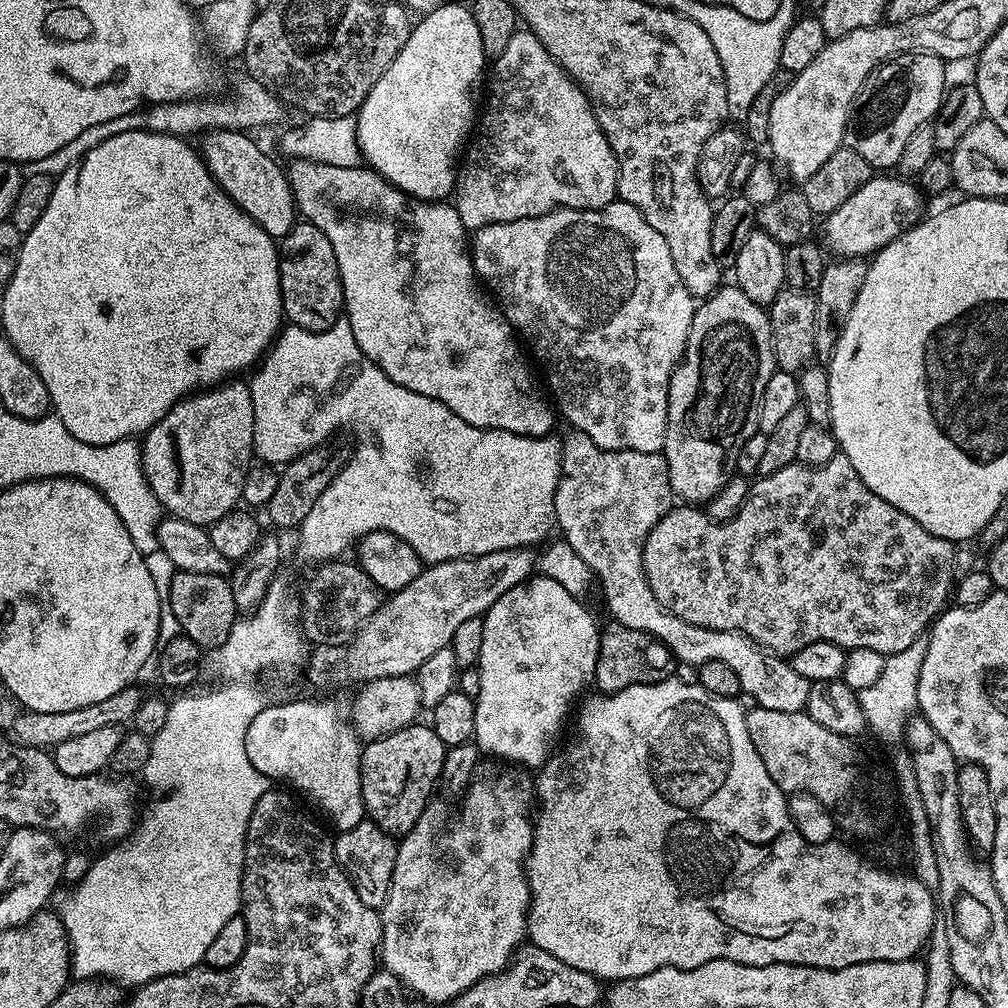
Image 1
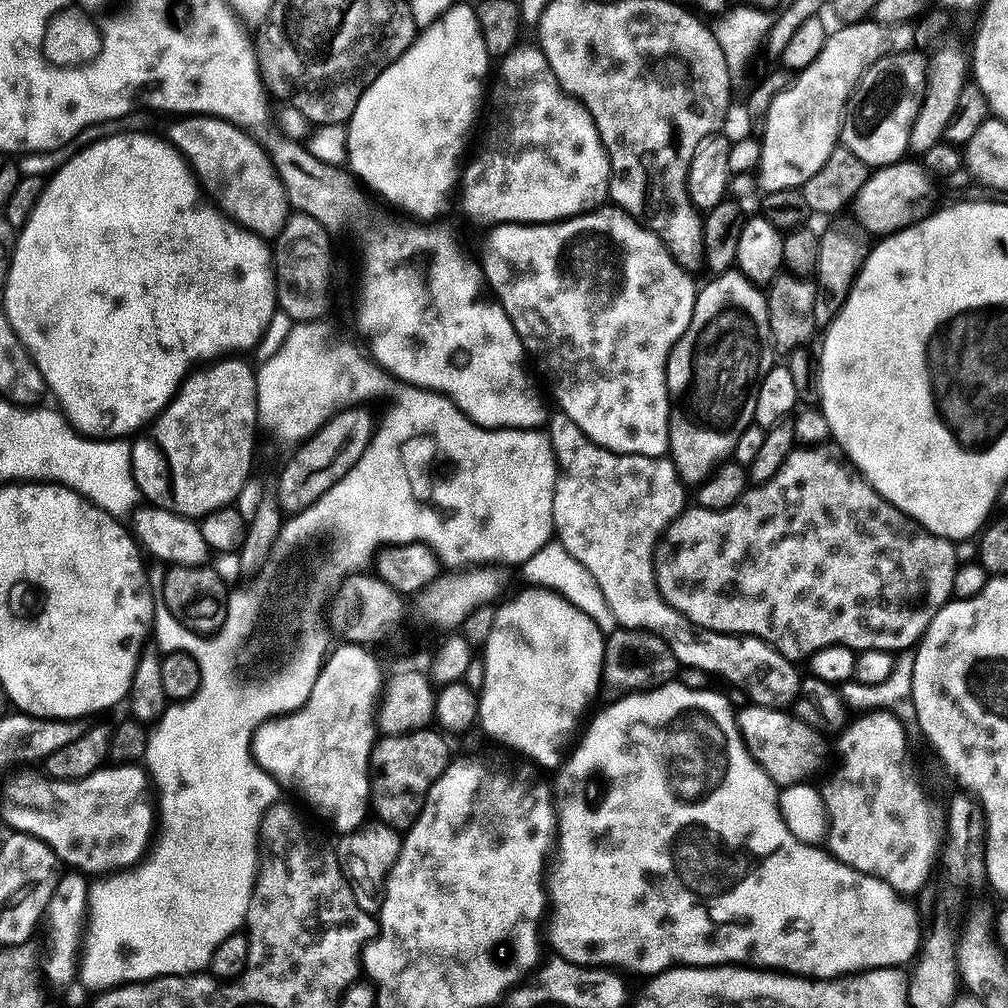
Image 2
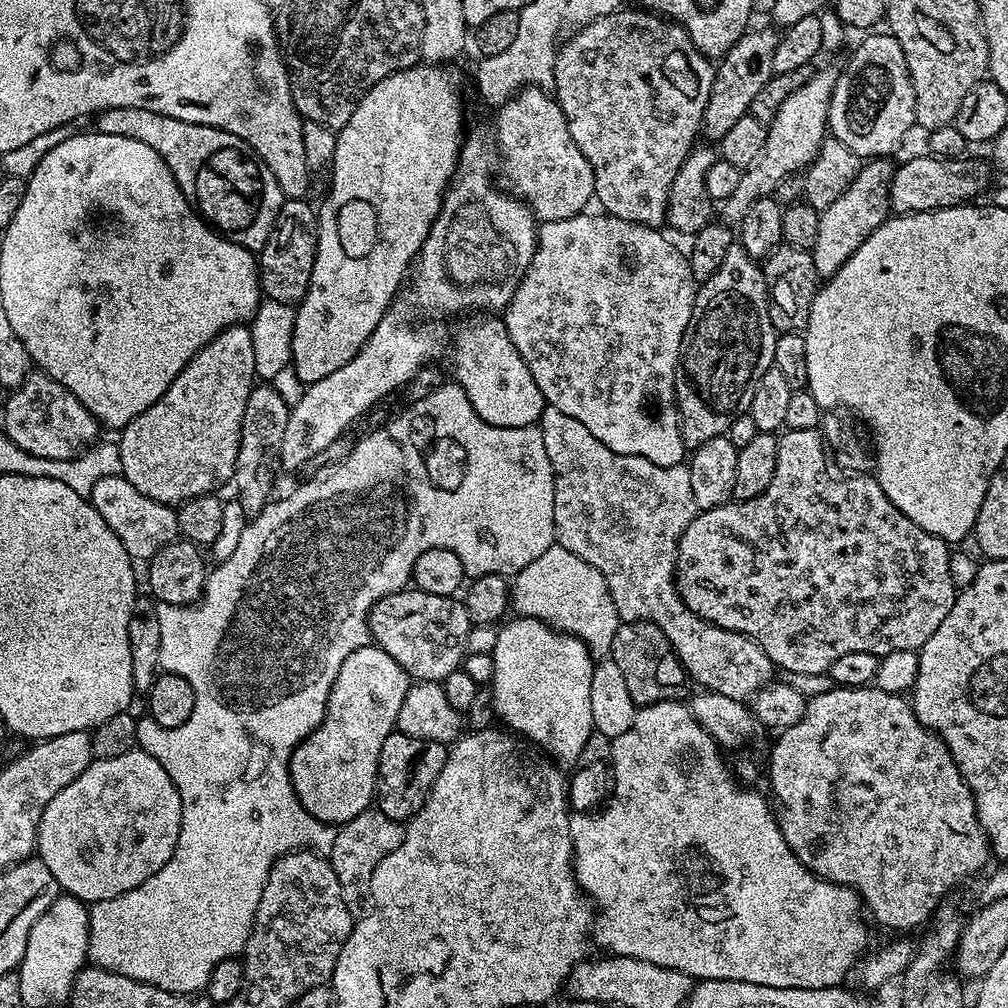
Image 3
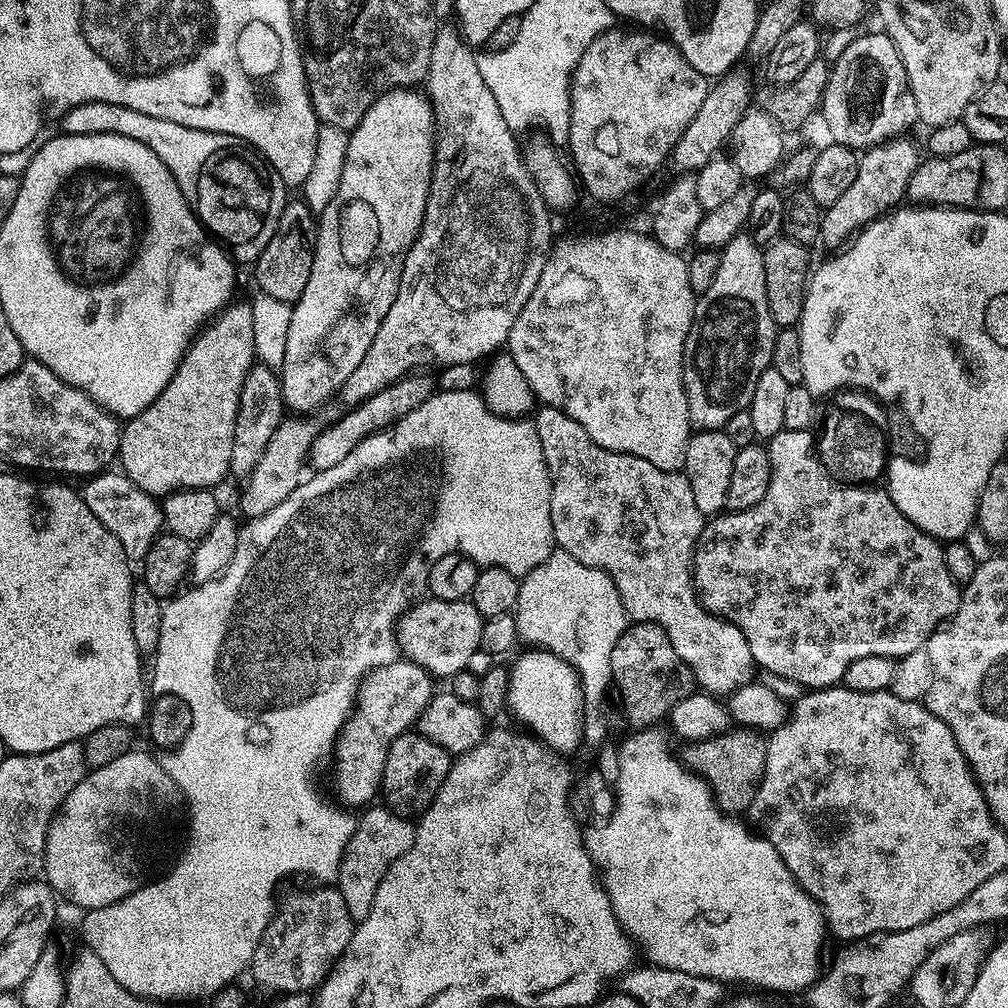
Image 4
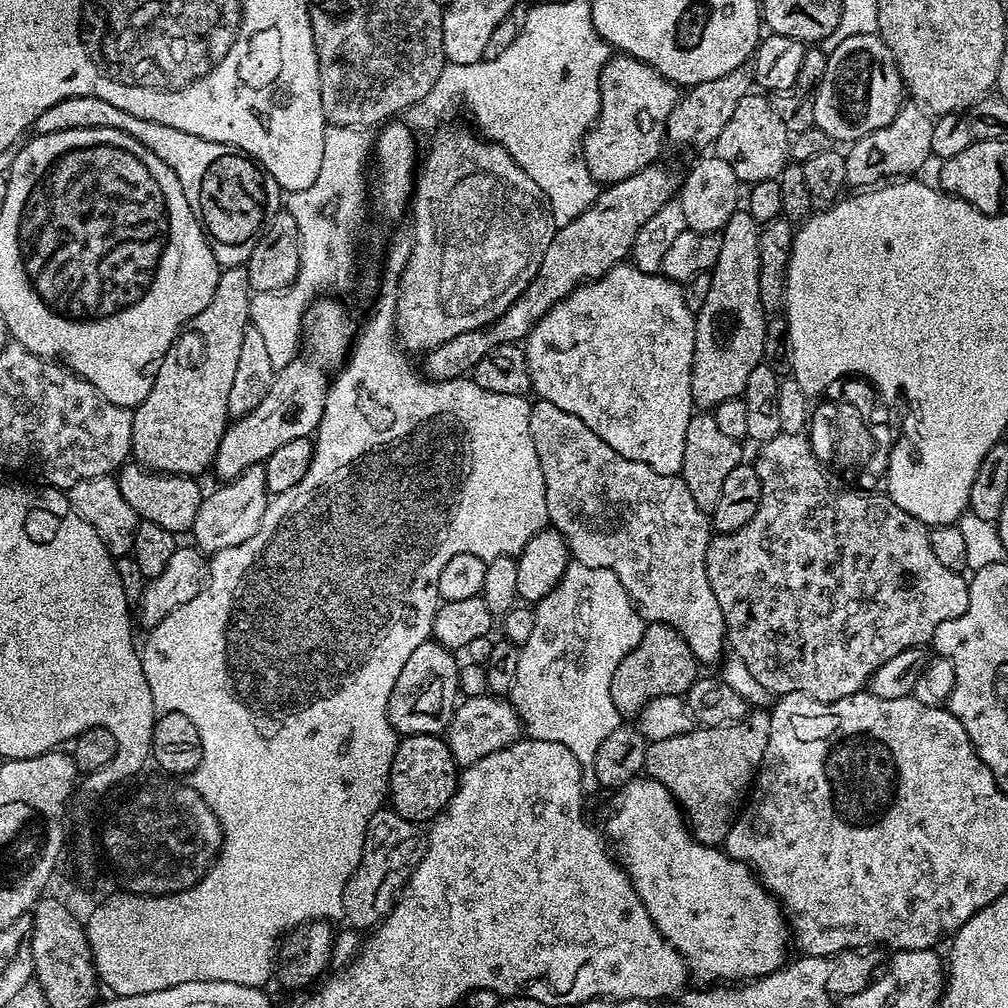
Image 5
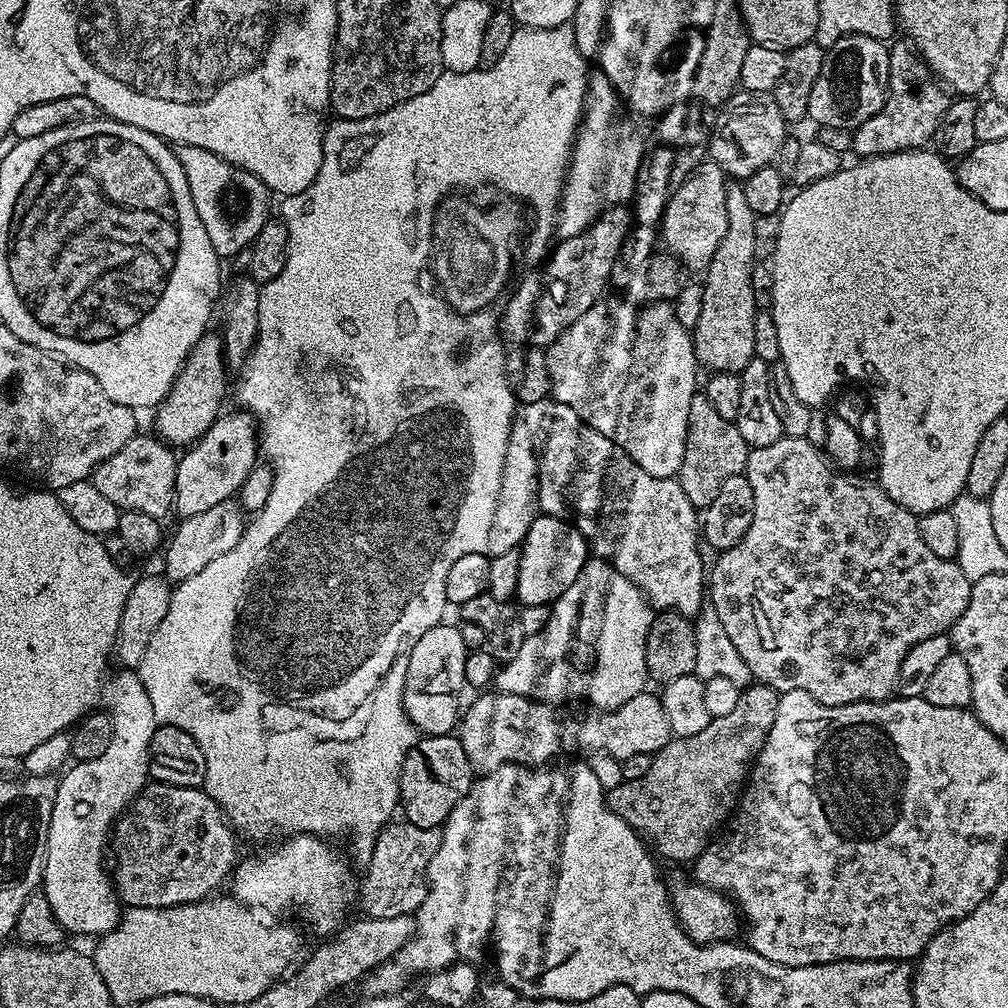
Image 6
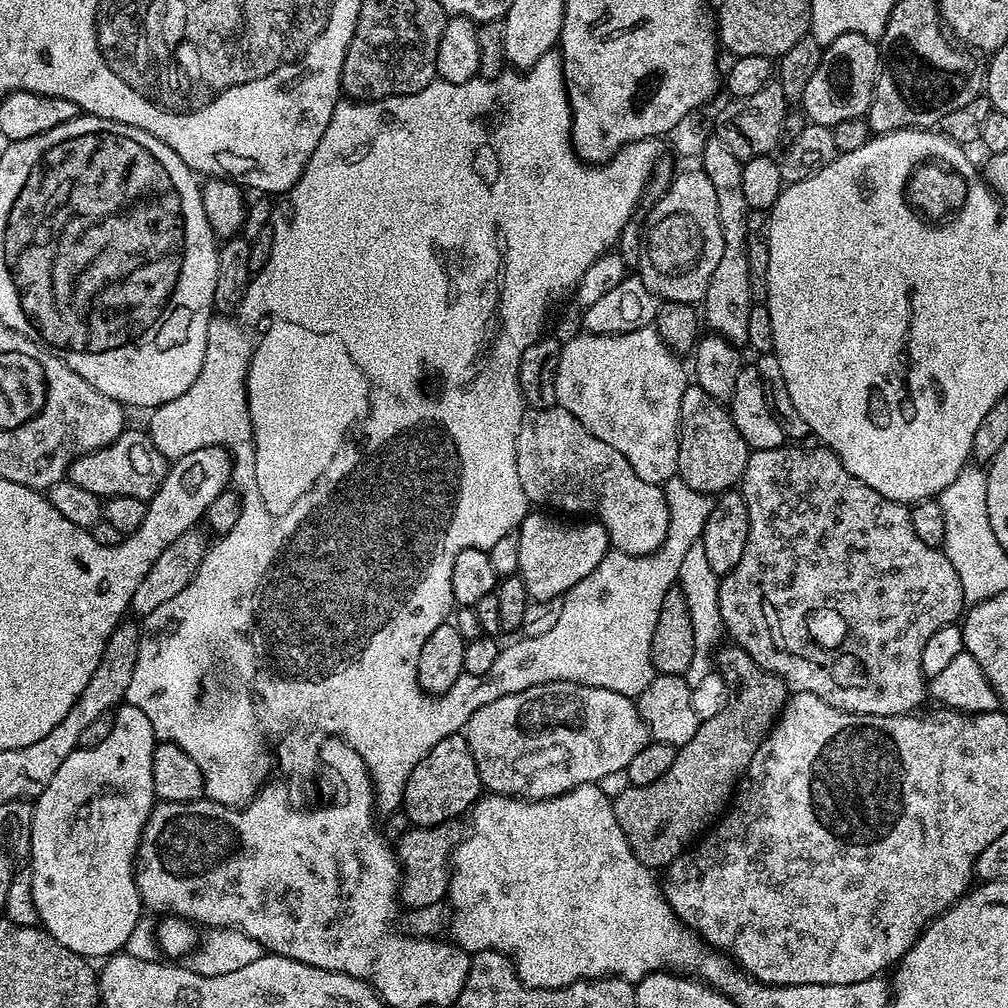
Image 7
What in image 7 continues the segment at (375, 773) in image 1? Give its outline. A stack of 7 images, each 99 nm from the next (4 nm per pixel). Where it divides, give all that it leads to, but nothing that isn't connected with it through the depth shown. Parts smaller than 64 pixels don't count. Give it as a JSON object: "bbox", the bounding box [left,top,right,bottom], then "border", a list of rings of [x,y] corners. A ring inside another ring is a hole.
{"bbox":[402,734,482,828],"border":[[[457,734],[442,738],[418,766],[406,782],[402,812],[408,815],[408,824],[417,828],[433,828],[447,820],[463,817],[480,799],[482,785],[478,766],[474,766],[474,754],[470,754],[467,735]]]}

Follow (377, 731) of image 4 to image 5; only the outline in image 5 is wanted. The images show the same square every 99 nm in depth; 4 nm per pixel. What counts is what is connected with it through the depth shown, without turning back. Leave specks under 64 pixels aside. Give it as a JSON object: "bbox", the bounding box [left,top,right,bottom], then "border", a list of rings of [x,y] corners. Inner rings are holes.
{"bbox":[388,638,460,737],"border":[[[428,638],[410,658],[406,658],[406,666],[402,666],[402,674],[398,674],[394,690],[390,690],[388,703],[388,717],[401,737],[430,736],[447,729],[456,713],[460,690],[460,664],[452,656],[455,656],[453,649],[444,648],[435,639]]]}

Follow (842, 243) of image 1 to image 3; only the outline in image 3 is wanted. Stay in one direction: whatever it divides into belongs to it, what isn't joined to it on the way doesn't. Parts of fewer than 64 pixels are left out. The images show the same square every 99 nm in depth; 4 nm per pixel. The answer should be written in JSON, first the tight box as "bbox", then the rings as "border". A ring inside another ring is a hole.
{"bbox":[888,154,988,214],"border":[[[921,154],[893,171],[892,183],[888,186],[891,211],[896,214],[911,214],[961,207],[965,202],[975,201],[972,199],[980,192],[980,180],[987,176],[988,172],[984,168],[975,172],[968,158],[940,160],[937,156]]]}

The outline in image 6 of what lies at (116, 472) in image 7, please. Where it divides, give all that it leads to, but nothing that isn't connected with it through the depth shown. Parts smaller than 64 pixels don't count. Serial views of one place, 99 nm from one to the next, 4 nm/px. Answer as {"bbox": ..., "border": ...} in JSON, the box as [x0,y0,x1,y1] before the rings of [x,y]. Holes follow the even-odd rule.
{"bbox":[91,434,177,518],"border":[[[137,434],[118,450],[118,454],[106,458],[92,471],[91,482],[102,493],[102,498],[114,502],[121,512],[142,510],[142,514],[150,514],[164,518],[173,511],[176,502],[176,461],[177,453],[169,445],[155,435],[143,436]]]}

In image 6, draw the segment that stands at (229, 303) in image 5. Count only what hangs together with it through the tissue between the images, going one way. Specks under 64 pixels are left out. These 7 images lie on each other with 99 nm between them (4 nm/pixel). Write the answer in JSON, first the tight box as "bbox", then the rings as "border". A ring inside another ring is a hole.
{"bbox":[155,334,228,446],"border":[[[205,334],[200,341],[188,351],[188,358],[184,361],[172,389],[168,396],[155,409],[155,435],[169,446],[184,444],[191,446],[202,439],[206,430],[221,415],[220,399],[228,388],[228,372],[224,358],[224,342],[219,335]]]}

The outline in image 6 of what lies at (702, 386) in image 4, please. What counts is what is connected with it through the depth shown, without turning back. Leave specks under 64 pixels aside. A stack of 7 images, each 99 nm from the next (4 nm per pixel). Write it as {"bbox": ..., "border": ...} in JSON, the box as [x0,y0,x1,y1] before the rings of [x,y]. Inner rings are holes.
{"bbox":[691,183,757,374],"border":[[[729,183],[726,190],[726,235],[718,242],[714,258],[702,276],[702,314],[698,326],[691,329],[696,362],[709,373],[739,374],[754,359],[754,318],[757,314],[752,285],[754,250],[754,222],[756,212],[750,210],[743,183]]]}

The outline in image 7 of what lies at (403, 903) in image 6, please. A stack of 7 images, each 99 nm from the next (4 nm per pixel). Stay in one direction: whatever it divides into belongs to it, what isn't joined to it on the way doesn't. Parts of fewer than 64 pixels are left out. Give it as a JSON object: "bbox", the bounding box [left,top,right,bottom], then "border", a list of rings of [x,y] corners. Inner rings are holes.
{"bbox":[395,819,462,908],"border":[[[459,819],[447,820],[433,828],[409,827],[408,833],[395,845],[396,858],[400,861],[400,891],[401,901],[405,900],[408,908],[421,908],[444,900],[448,894],[448,877],[452,851],[462,839],[462,827]]]}

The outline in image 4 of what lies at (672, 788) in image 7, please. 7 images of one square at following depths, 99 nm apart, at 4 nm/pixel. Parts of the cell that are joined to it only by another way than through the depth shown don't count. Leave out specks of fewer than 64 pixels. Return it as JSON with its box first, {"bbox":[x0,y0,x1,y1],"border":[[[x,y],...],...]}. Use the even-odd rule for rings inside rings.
{"bbox":[682,726,768,814],"border":[[[736,726],[732,730],[733,732],[720,732],[717,736],[708,736],[705,740],[696,738],[685,743],[683,745],[684,758],[682,757],[682,764],[688,772],[698,776],[707,785],[708,791],[711,792],[716,807],[720,812],[724,814],[744,814],[747,813],[750,802],[760,785],[760,780],[764,776],[768,741],[754,728]]]}

